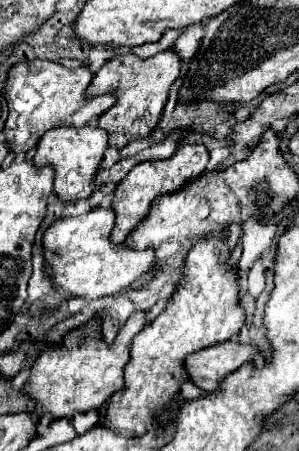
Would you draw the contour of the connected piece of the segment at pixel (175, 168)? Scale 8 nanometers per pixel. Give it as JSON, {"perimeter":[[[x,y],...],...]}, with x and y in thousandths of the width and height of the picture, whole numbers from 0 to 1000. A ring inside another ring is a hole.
{"perimeter":[[[602,322],[589,330],[589,339],[575,344],[575,353],[482,357],[482,361],[455,366],[421,388],[421,397],[395,406],[395,415],[381,424],[375,463],[381,463],[381,477],[388,477],[388,494],[381,494],[368,534],[401,543],[428,525],[428,517],[488,481],[488,472],[502,463],[502,450],[528,432],[589,428],[589,419],[609,419],[629,401],[669,392],[689,379],[689,361],[696,361],[696,330],[682,322]]]}

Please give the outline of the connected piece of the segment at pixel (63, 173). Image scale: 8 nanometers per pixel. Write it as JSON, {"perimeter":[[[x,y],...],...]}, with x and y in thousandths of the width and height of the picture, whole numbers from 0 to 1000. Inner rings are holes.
{"perimeter":[[[268,282],[268,286],[174,286],[147,295],[120,326],[114,366],[120,370],[181,370],[181,428],[201,446],[261,446],[294,441],[308,432],[308,397],[321,375],[334,370],[334,357],[348,348],[348,335],[361,330],[361,295],[334,282]]]}

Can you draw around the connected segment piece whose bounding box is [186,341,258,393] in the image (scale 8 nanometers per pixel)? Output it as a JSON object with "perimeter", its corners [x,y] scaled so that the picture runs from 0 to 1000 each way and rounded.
{"perimeter":[[[729,761],[709,769],[689,769],[676,778],[656,778],[622,792],[622,827],[642,849],[656,849],[676,867],[709,871],[729,863],[736,845],[789,823],[803,809],[849,800],[856,769],[809,765],[809,761]]]}

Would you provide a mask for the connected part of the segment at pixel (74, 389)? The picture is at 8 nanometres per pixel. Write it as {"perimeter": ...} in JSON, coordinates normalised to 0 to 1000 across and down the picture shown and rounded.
{"perimeter":[[[448,694],[421,721],[388,743],[381,761],[361,769],[334,752],[334,712],[301,712],[261,734],[214,747],[207,765],[154,774],[100,814],[100,836],[87,845],[87,876],[114,885],[147,916],[167,916],[181,929],[241,929],[247,916],[288,916],[334,907],[355,885],[375,880],[395,863],[415,858],[415,809],[435,800],[435,769],[455,738],[488,721],[488,694]]]}

